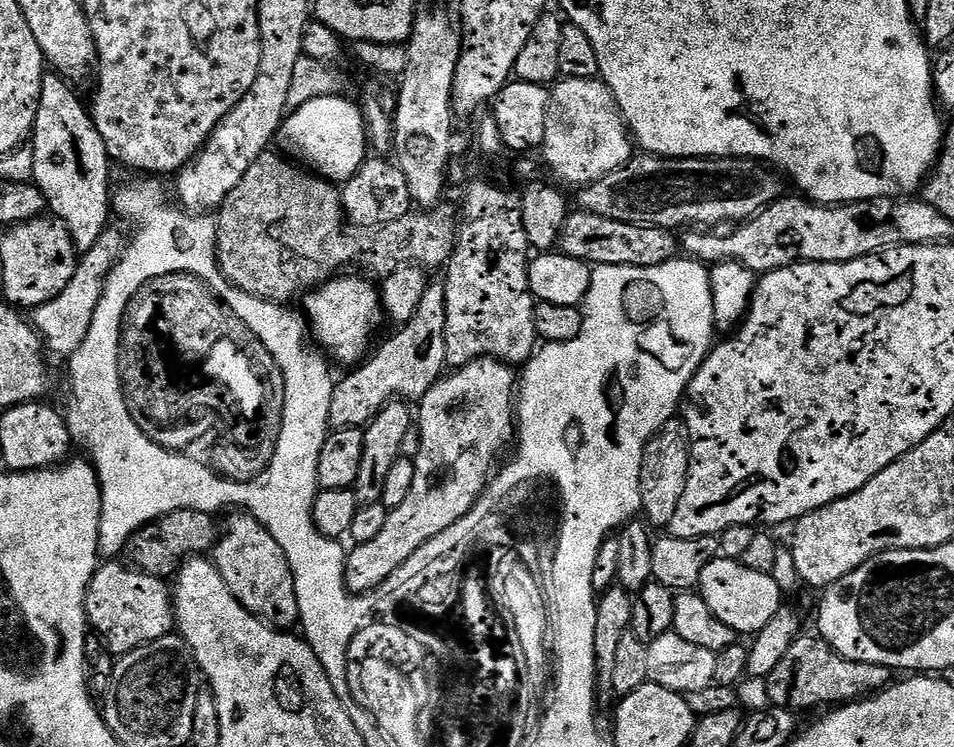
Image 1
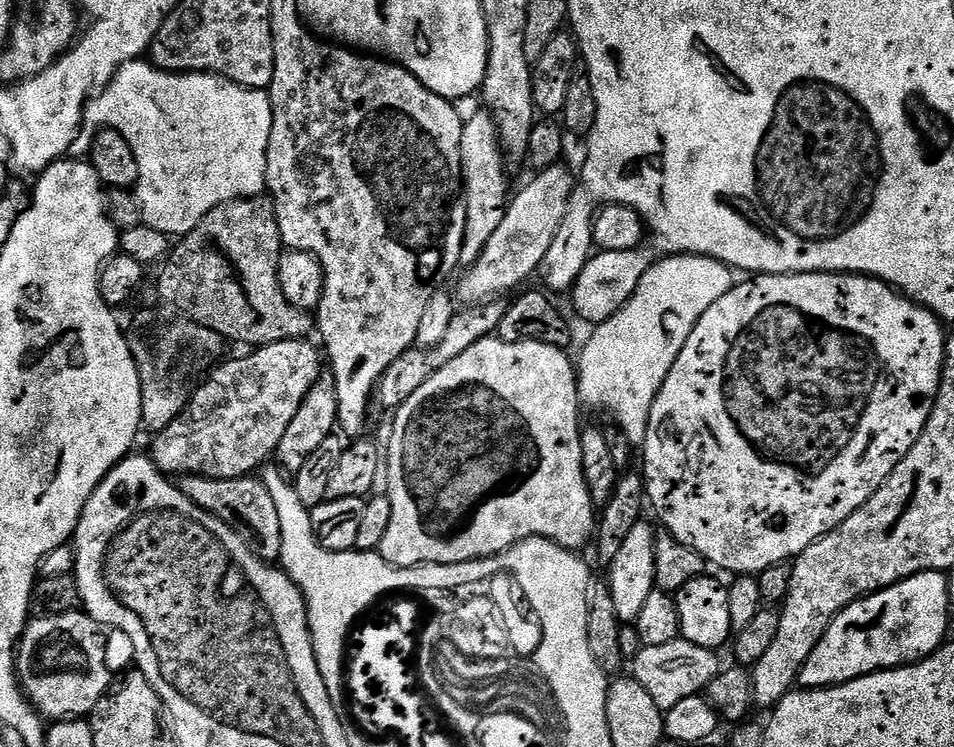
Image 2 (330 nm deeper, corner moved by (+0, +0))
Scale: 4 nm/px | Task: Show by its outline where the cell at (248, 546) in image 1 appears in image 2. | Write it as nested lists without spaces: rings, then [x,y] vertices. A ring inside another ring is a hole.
[[[255,475],[239,476],[229,480],[206,478],[205,476],[186,476],[179,481],[179,490],[190,498],[202,510],[213,512],[217,518],[246,542],[250,550],[259,560],[279,561],[282,550],[282,522],[278,522],[278,506],[274,506],[274,498],[270,498],[270,490],[266,490],[263,479]]]

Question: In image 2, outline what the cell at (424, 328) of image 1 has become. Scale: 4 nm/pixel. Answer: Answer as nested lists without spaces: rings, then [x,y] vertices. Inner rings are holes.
[[[481,110],[471,122],[464,124],[459,153],[462,157],[460,165],[466,202],[466,234],[462,242],[460,263],[470,266],[482,254],[486,242],[490,242],[494,230],[502,226],[504,211],[508,209],[510,203],[508,172],[504,168],[506,160],[498,139],[496,123],[490,112]]]

